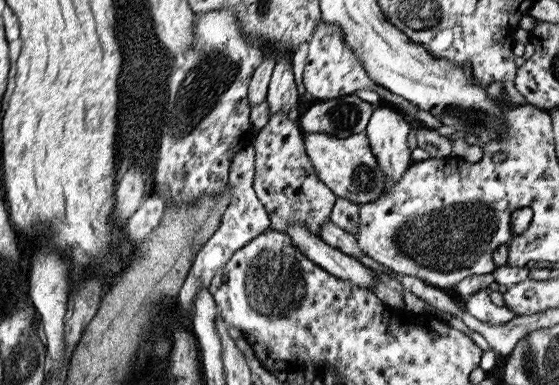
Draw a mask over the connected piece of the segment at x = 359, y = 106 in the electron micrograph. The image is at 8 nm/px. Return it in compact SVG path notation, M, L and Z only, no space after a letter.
M352 94L314 102L304 114L298 116L298 122L304 134L330 134L346 140L366 130L372 112L374 104L368 104Z

